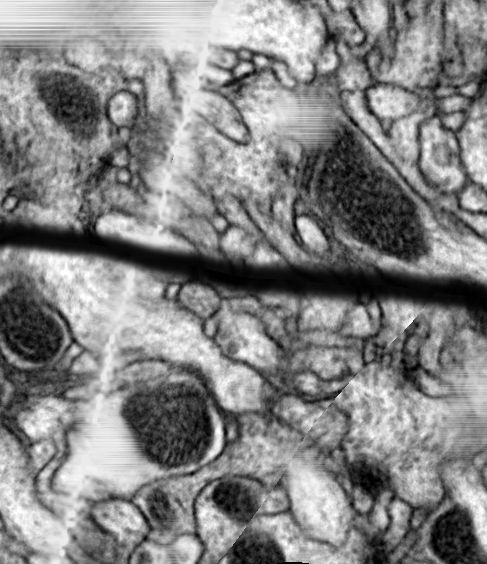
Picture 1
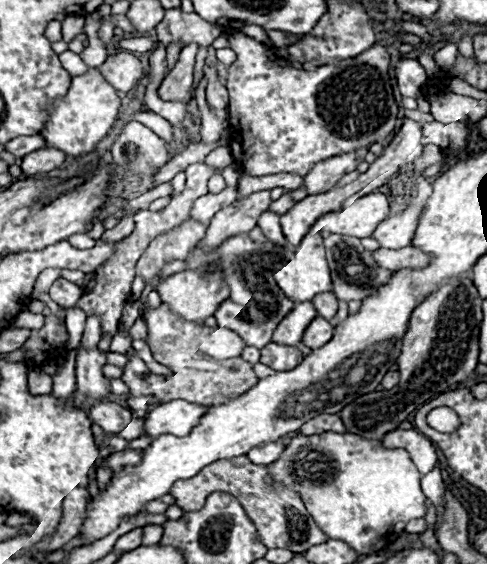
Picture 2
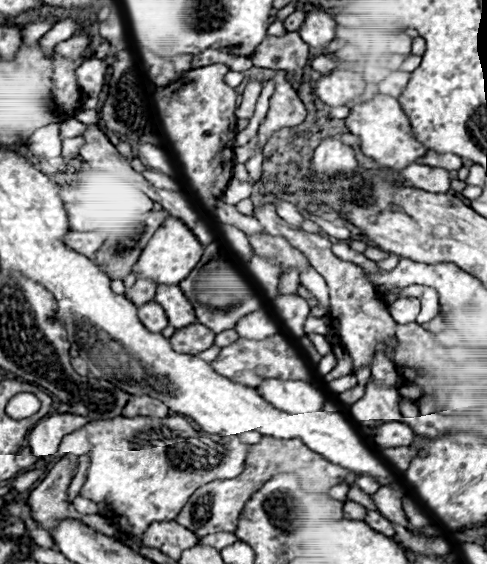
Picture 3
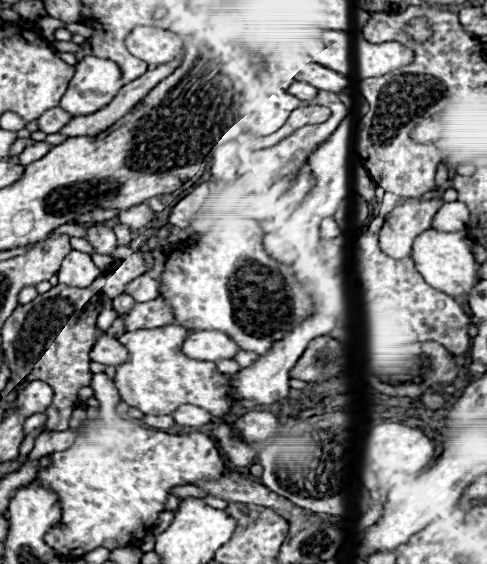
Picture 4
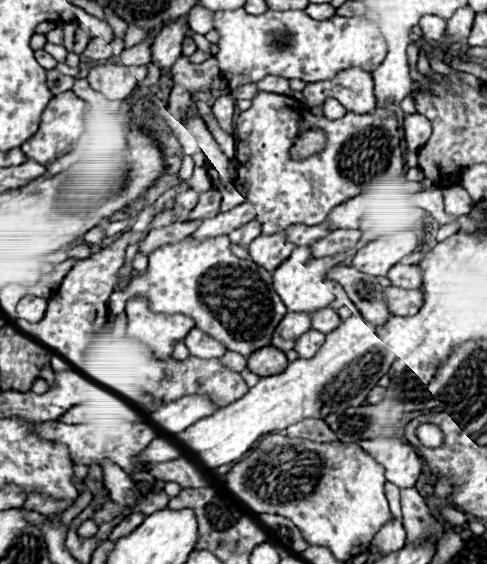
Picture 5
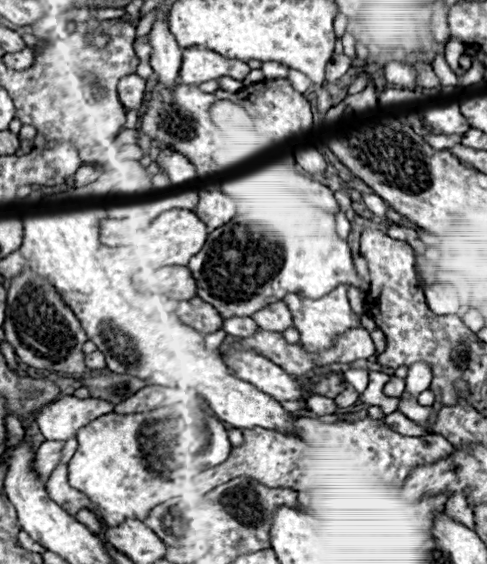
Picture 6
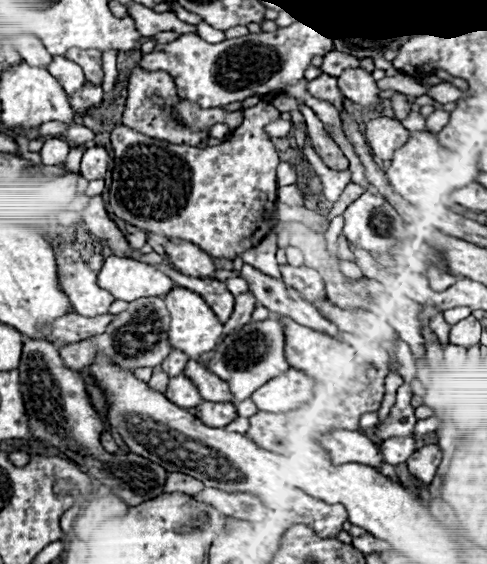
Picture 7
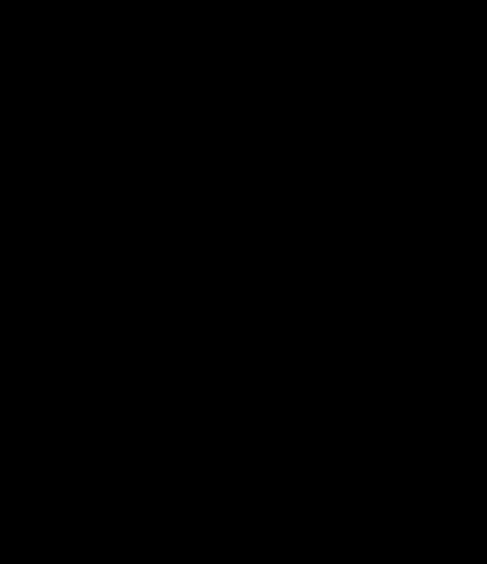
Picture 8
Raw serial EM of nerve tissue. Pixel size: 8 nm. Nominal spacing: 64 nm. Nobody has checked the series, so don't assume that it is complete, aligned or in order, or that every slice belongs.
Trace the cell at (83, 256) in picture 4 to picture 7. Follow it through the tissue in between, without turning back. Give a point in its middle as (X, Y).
(467, 334)

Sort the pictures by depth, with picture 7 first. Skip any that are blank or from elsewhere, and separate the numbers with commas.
7, 2, 3, 5, 6, 1, 4

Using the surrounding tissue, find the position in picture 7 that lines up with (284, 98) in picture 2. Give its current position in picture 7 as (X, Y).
(221, 174)

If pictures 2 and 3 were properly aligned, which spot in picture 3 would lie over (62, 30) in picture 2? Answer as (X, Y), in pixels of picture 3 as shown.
(409, 47)

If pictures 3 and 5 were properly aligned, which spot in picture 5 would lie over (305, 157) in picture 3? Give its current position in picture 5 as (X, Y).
(136, 153)

